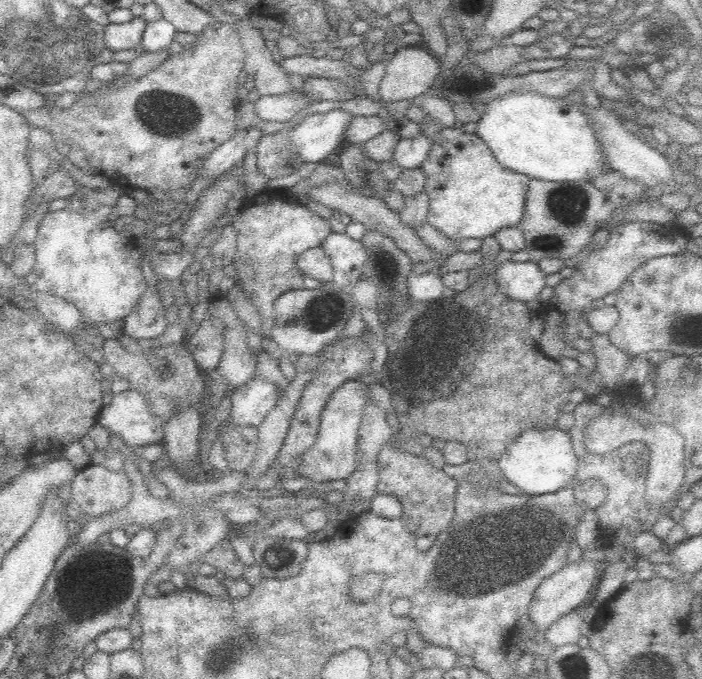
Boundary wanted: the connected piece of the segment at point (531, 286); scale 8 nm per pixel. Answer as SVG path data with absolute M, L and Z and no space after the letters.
M534 261L504 262L495 269L495 282L500 293L514 301L538 300L545 281L546 276Z

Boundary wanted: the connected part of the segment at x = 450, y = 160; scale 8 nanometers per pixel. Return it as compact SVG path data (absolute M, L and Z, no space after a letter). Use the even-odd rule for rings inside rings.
M452 126L439 128L438 133L432 137L430 152L420 166L425 174L424 188L430 200L427 224L457 245L465 239L482 240L496 235L498 230L517 226L524 215L530 178L502 168L489 146L476 133L468 133Z

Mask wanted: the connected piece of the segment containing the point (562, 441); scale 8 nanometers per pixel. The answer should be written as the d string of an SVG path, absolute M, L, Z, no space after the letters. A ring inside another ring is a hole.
M559 427L530 428L524 430L514 442L507 445L506 450L498 460L498 466L504 478L516 484L524 494L554 493L573 482L576 470L576 455L571 443L569 432ZM538 480L538 486L536 486Z

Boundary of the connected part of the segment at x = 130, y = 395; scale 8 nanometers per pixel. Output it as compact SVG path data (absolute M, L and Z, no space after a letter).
M130 388L113 395L111 402L102 407L97 422L104 426L112 436L122 438L127 448L133 452L150 444L161 444L164 436L164 423L151 414L147 407L146 397L141 392Z

